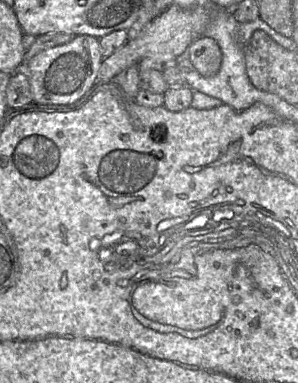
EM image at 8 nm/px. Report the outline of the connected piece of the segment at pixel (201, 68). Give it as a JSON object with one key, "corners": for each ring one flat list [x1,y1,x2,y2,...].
{"corners":[[200,36,187,48,188,57,194,68,203,77,218,73,222,63,222,52,218,43,211,37]]}

